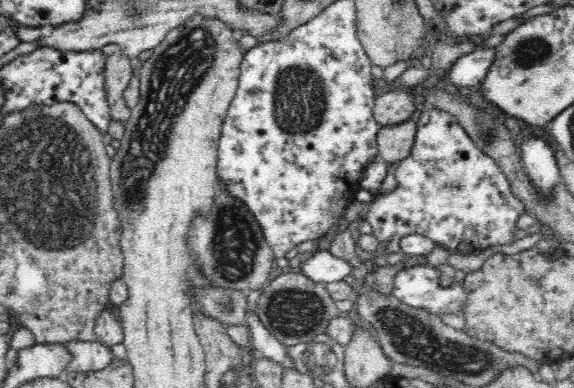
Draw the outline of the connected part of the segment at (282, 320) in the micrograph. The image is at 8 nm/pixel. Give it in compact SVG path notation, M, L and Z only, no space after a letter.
M283 270L274 273L261 288L261 294L256 300L253 312L261 325L283 345L296 346L302 342L313 342L318 334L326 332L328 322L342 313L332 295L322 282L314 282L312 278L304 276L299 270Z

